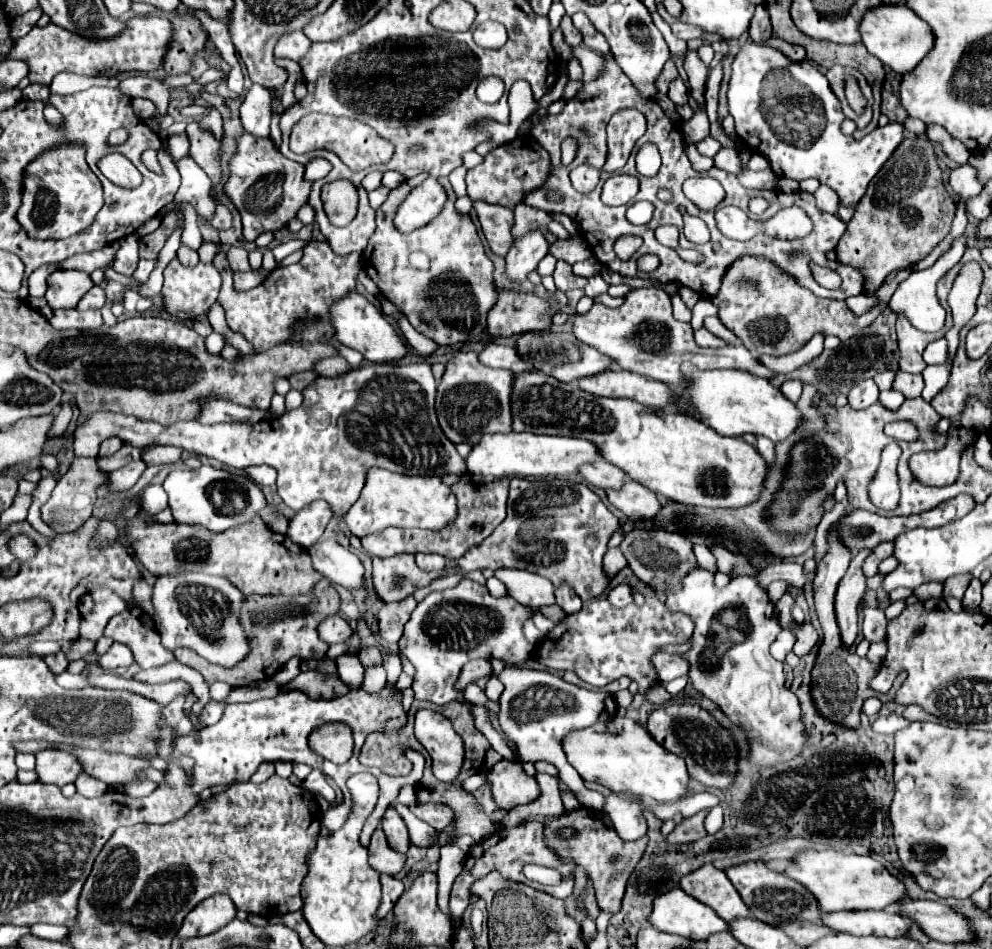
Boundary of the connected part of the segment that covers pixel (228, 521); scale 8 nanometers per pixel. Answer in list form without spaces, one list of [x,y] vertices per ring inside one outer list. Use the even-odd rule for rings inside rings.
[[[203,464],[197,470],[185,468],[169,472],[169,476],[163,482],[163,488],[169,496],[169,508],[173,510],[175,522],[201,524],[215,534],[251,522],[253,516],[259,516],[259,512],[267,506],[261,488],[253,480],[249,480],[243,472],[235,474],[213,468],[209,464]]]

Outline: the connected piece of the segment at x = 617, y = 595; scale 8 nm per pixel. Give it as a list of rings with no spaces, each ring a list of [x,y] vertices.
[[[617,584],[611,592],[609,592],[609,602],[617,608],[623,608],[627,604],[633,602],[633,588],[629,584]]]

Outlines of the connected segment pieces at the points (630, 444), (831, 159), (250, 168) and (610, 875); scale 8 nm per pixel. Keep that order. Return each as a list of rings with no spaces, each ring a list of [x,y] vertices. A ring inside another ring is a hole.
[[[523,372],[517,374],[513,386],[513,430],[515,432],[535,432],[535,434],[559,434],[589,438],[601,448],[601,456],[619,466],[629,474],[629,478],[641,482],[649,490],[669,496],[671,500],[687,506],[705,506],[705,508],[737,508],[755,502],[761,494],[761,486],[767,478],[767,462],[755,452],[743,438],[729,438],[717,434],[713,428],[703,422],[681,416],[675,412],[655,412],[633,400],[613,400],[593,396],[581,390],[575,384],[557,382],[557,378],[541,372]]]
[[[747,42],[733,62],[733,76],[729,82],[729,112],[735,118],[735,132],[751,150],[767,156],[773,170],[781,170],[781,176],[805,180],[817,178],[821,184],[831,186],[839,194],[839,206],[857,206],[863,198],[867,184],[881,170],[881,166],[893,156],[893,150],[905,138],[905,128],[897,122],[889,122],[885,128],[875,128],[861,140],[841,134],[843,112],[837,96],[829,90],[827,78],[811,62],[793,62],[785,54]]]
[[[245,132],[239,138],[239,150],[229,166],[231,176],[225,184],[225,194],[239,208],[243,218],[243,236],[249,242],[255,242],[261,232],[275,232],[287,226],[297,210],[309,200],[311,182],[303,178],[305,168],[299,162],[287,160],[271,140],[255,138]]]
[[[577,808],[577,810],[561,814],[559,818],[553,818],[553,822],[545,825],[544,841],[548,847],[554,848],[561,858],[571,858],[575,864],[585,868],[585,872],[589,874],[589,878],[595,886],[597,902],[599,902],[601,910],[607,910],[607,912],[619,912],[621,910],[621,900],[623,900],[623,894],[625,894],[627,880],[629,880],[631,872],[635,870],[637,862],[641,860],[641,856],[645,854],[647,838],[641,838],[637,842],[625,842],[625,840],[617,838],[617,834],[613,830],[613,824],[611,824],[611,820],[607,818],[605,812],[589,810],[589,808]],[[559,826],[573,826],[573,828],[577,828],[579,834],[575,838],[571,838],[569,842],[563,842],[556,834],[553,834],[555,828],[559,828]],[[613,856],[619,856],[623,860],[617,860],[615,864],[611,864],[609,860]]]

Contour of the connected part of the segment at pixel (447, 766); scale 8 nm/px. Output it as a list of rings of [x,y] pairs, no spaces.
[[[420,709],[415,714],[414,734],[432,758],[434,776],[441,782],[453,782],[461,772],[465,746],[449,718]]]

